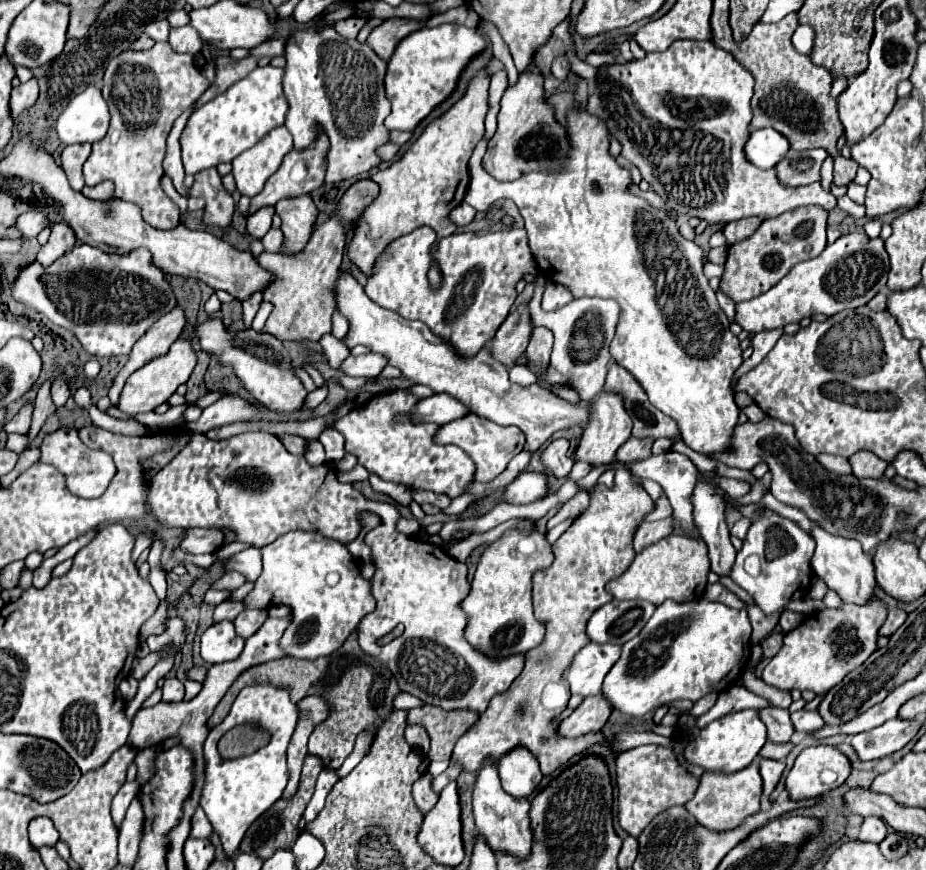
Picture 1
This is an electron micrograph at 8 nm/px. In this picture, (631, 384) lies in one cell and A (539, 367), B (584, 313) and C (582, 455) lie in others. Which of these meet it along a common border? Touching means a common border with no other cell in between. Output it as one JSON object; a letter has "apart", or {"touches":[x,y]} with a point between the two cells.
{"A":"apart","B":{"touches":[606,375]},"C":{"touches":[623,407]}}

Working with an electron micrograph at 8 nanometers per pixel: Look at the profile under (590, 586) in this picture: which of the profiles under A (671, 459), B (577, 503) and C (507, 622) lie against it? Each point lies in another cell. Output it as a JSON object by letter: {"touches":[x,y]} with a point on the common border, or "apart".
{"A":{"touches":[628,468]},"B":{"touches":[586,507]},"C":{"touches":[532,602]}}

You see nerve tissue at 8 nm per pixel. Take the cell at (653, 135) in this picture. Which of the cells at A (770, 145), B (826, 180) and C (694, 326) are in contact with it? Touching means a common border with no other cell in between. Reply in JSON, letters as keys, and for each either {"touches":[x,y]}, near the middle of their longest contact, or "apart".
{"A":{"touches":[749,161]},"B":{"touches":[822,187]},"C":{"touches":[599,119]}}

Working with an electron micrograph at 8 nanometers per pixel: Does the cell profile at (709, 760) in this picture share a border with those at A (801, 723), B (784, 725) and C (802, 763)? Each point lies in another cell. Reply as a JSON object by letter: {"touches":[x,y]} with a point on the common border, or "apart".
{"A":"apart","B":{"touches":[763,723]},"C":"apart"}

